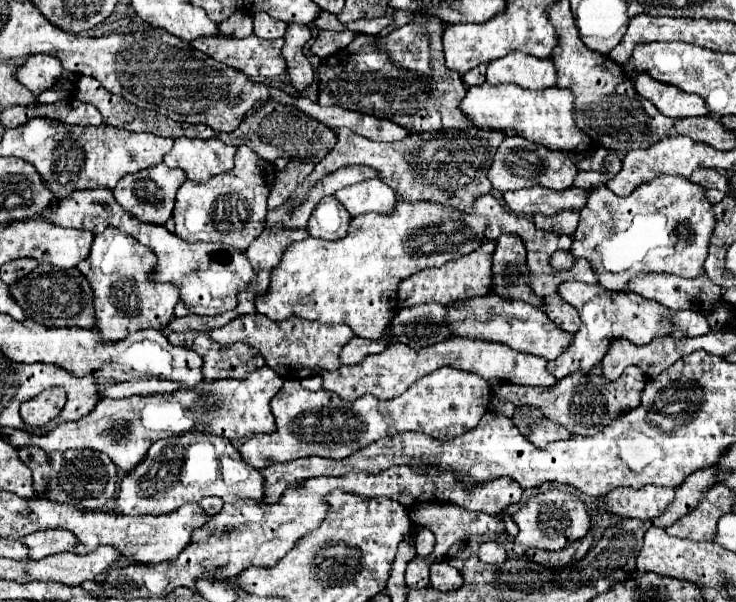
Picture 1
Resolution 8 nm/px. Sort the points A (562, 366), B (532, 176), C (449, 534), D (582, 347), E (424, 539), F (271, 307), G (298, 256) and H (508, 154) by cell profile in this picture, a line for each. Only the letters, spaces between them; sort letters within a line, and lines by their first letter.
A D
B H
C
E
F G

